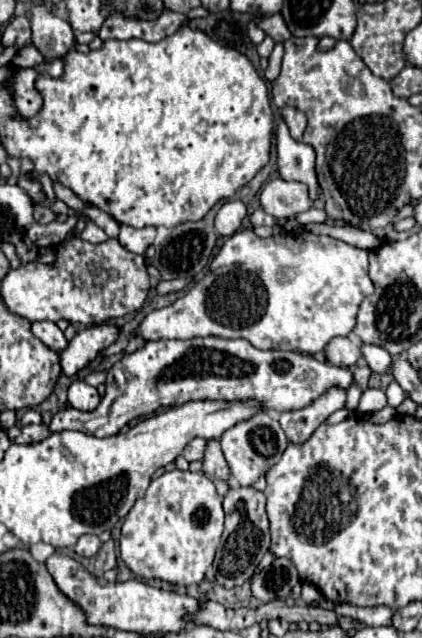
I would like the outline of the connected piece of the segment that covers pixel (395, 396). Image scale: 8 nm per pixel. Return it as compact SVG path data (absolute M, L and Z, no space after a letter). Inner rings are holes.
M392 382L392 384L388 386L388 390L386 390L386 398L388 398L388 406L398 408L398 406L404 402L406 392L400 388L400 384L398 384L398 382Z

